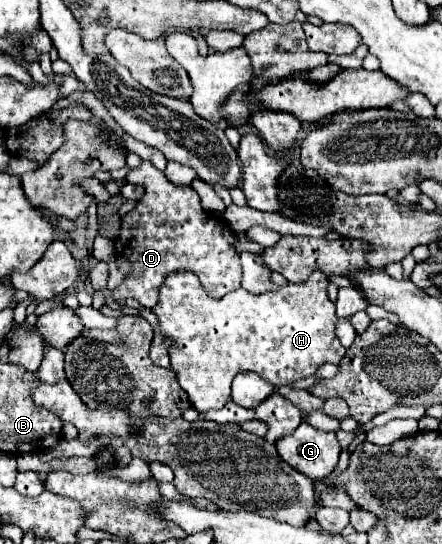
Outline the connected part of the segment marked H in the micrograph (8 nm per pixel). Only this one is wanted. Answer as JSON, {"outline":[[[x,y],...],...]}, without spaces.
{"outline":[[[171,272],[159,288],[159,302],[153,308],[153,314],[159,318],[161,330],[173,340],[169,350],[171,368],[175,370],[181,388],[189,394],[195,410],[207,412],[211,408],[223,408],[223,404],[231,400],[231,380],[237,372],[251,370],[275,386],[289,386],[299,378],[313,376],[315,370],[325,362],[339,364],[345,356],[345,348],[335,336],[335,324],[339,316],[335,314],[335,304],[327,296],[327,286],[329,278],[323,272],[313,272],[305,284],[289,284],[277,292],[253,296],[239,288],[221,300],[213,300],[205,294],[193,272]]]}

